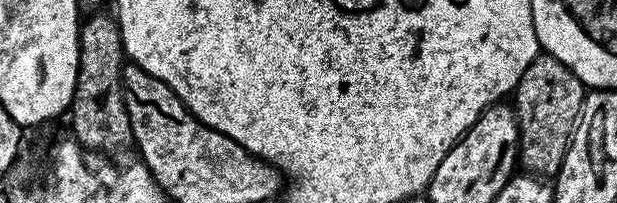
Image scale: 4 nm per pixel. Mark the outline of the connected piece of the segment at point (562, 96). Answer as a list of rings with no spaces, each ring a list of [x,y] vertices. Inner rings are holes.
[[[543,52],[526,68],[524,78],[516,85],[514,91],[514,109],[516,123],[520,129],[519,165],[533,176],[554,176],[560,170],[562,160],[568,151],[568,141],[580,118],[580,110],[584,107],[586,88],[562,64],[562,60],[554,60],[554,56]]]

